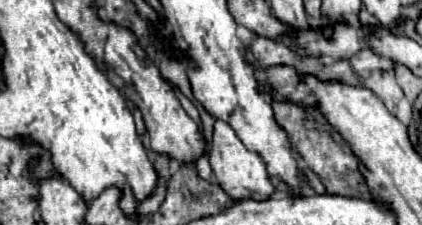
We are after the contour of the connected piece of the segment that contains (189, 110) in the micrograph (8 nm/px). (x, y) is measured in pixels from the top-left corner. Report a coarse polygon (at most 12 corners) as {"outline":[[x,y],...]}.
{"outline":[[174,88],[182,108],[186,110],[190,118],[200,122],[198,110],[194,108],[194,104],[184,96],[184,94]]}

